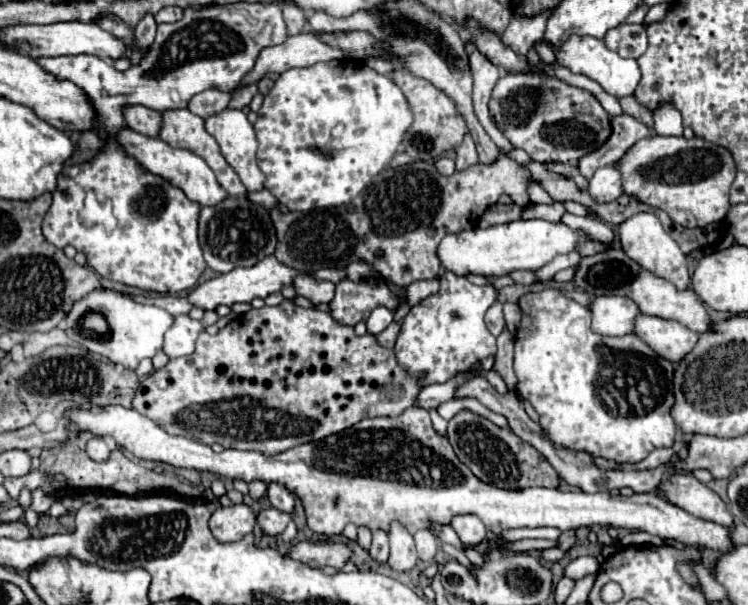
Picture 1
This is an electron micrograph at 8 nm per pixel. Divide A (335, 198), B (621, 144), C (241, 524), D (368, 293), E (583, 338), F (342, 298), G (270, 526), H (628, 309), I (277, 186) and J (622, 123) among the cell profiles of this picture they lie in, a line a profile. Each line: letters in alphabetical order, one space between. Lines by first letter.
A I
B J
C
D F
E
G
H

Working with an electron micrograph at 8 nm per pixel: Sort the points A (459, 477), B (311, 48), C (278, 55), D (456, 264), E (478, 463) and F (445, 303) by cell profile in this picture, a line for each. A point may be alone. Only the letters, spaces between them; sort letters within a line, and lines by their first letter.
A
B C
D
E
F

